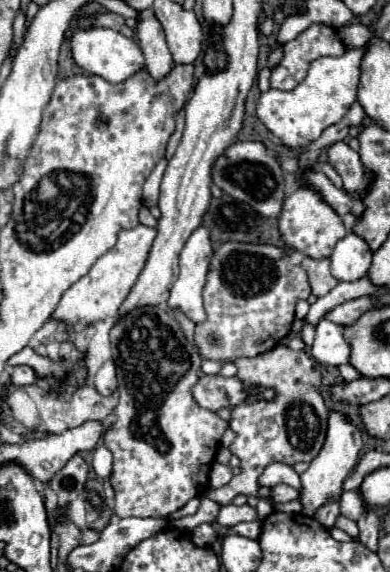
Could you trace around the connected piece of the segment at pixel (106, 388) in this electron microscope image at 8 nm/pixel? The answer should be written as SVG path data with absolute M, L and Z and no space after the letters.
M107 361L95 375L95 389L101 395L111 395L117 391L117 377L115 377L115 365L113 361Z

